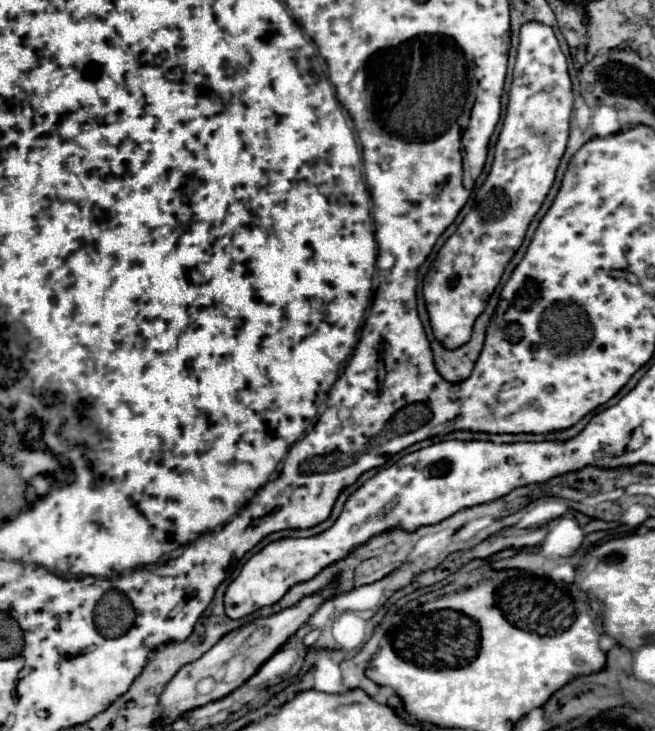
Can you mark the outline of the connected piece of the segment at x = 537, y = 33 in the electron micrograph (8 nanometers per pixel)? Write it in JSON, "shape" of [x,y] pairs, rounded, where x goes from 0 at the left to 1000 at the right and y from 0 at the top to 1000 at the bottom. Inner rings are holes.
{"shape":[[[802,31],[795,37],[795,59],[783,92],[783,114],[777,124],[774,157],[756,198],[756,218],[750,237],[744,248],[731,256],[719,289],[701,305],[698,316],[679,330],[646,384],[646,401],[661,458],[673,472],[682,472],[682,477],[701,477],[701,472],[710,472],[719,464],[719,450],[725,436],[731,434],[731,428],[737,428],[750,401],[762,390],[771,363],[783,354],[786,343],[802,327],[802,316],[811,300],[829,280],[847,248],[850,226],[863,209],[872,149],[875,149],[875,124],[866,100],[866,83],[863,75],[856,73],[844,40],[829,31]]]}

